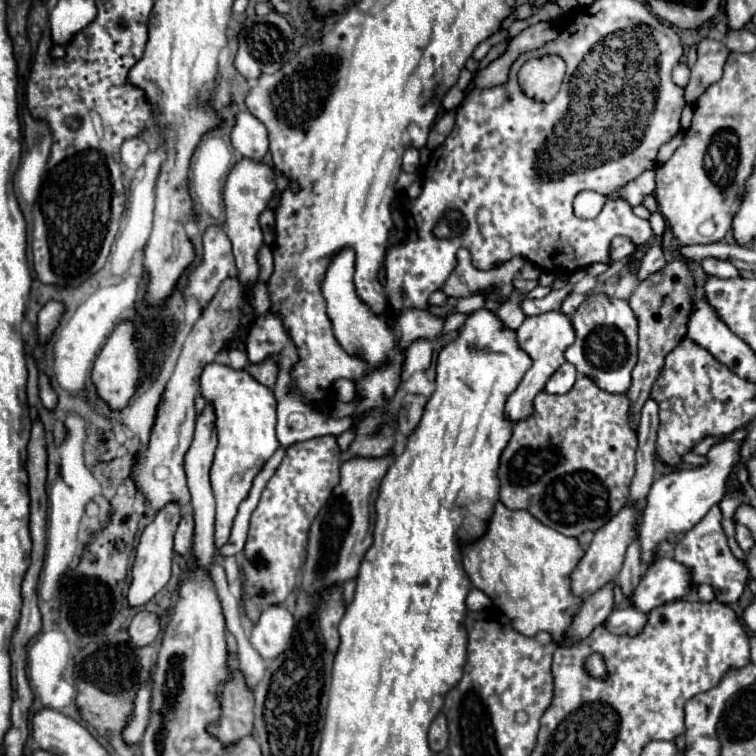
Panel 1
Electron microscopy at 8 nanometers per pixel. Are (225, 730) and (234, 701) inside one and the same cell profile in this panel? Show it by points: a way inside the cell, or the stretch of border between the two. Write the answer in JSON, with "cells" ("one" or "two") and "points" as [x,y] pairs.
{"cells":"one","points":[[234,716]]}

